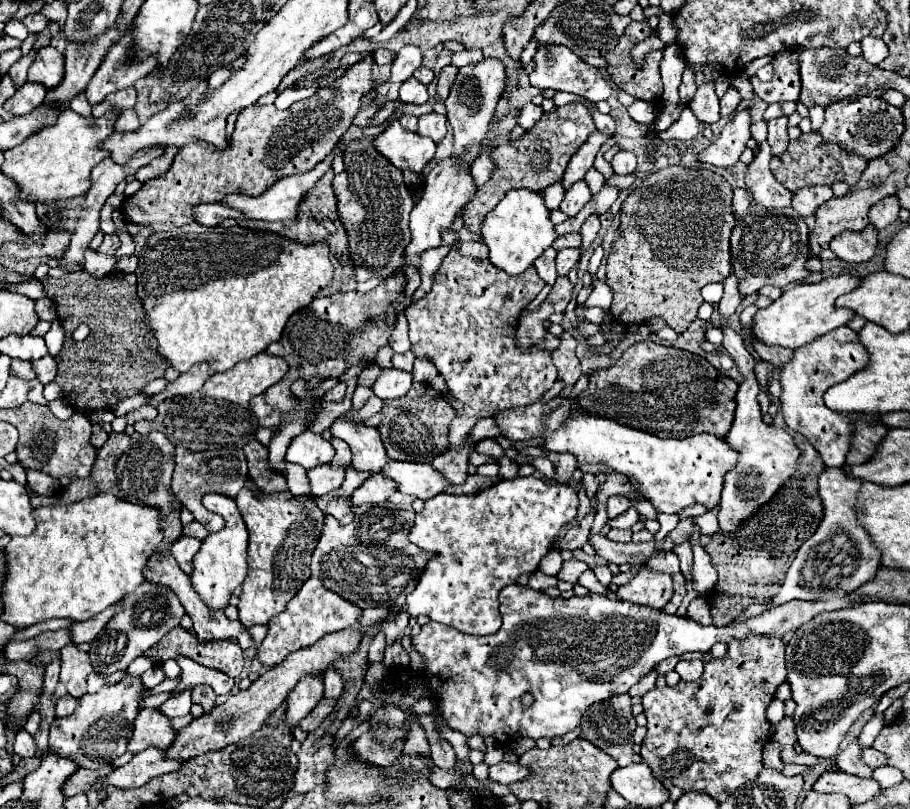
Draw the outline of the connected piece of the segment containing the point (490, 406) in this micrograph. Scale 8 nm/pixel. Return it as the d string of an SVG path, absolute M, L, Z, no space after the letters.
M480 240L458 242L434 274L432 290L404 312L410 326L412 352L416 358L430 360L438 368L454 398L458 416L452 420L448 432L448 450L432 462L452 484L466 480L470 454L476 448L476 444L470 442L470 432L480 418L518 406L530 406L558 380L556 366L548 354L558 348L558 336L550 334L540 340L540 344L526 350L516 342L520 312L544 286L546 282L538 276L534 266L518 276L510 276L490 264L486 244Z

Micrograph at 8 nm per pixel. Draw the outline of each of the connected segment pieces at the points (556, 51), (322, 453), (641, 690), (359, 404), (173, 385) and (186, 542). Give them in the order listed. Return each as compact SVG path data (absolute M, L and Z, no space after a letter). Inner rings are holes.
M542 44L542 46L538 46L538 50L534 54L534 62L536 62L536 66L530 72L530 82L532 82L532 86L536 86L540 90L554 88L554 90L562 90L562 92L572 92L572 94L588 98L590 102L606 100L612 94L610 82L600 74L600 70L586 64L580 56L570 52L570 48L566 48L566 46Z
M308 428L308 432L302 432L290 442L286 460L304 466L306 470L316 468L320 464L328 464L334 458L334 446L322 438L322 434L316 434Z
M652 670L652 672L650 672L648 676L644 676L638 684L634 684L634 688L630 688L628 694L630 694L630 696L644 696L646 692L650 692L650 690L656 686L656 676L658 676L658 674Z
M358 386L358 388L356 388L356 392L354 392L354 396L352 396L351 399L351 409L359 410L362 408L370 396L372 396L372 388Z
M194 364L188 372L180 374L178 380L170 382L168 388L160 394L154 394L150 404L158 406L162 400L166 398L174 398L174 396L186 396L186 394L192 394L196 390L202 388L202 384L212 376L212 368L208 364Z
M182 536L182 538L178 538L178 540L174 542L174 546L172 546L172 556L176 558L178 566L180 566L186 574L192 572L192 558L194 558L194 554L200 550L200 544L202 544L202 540L198 540L198 538Z

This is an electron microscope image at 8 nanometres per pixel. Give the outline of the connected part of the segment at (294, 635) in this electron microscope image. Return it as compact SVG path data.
M308 578L306 584L298 590L298 594L290 600L290 604L286 606L284 612L280 612L278 616L274 616L274 620L270 620L268 624L268 634L262 640L260 648L258 648L258 660L268 666L274 668L278 666L282 660L286 660L288 654L300 650L300 648L308 648L312 644L316 644L322 636L336 632L340 628L348 628L354 626L362 616L362 610L354 604L350 604L348 600L344 600L342 596L338 596L336 592L326 590L326 586L322 584L322 580L318 578Z

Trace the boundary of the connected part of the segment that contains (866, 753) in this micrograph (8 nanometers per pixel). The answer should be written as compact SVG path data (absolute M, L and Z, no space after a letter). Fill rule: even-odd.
M864 748L864 750L862 750L862 760L864 760L870 768L878 768L878 766L886 764L886 756L882 756L882 752L876 752L874 748Z

